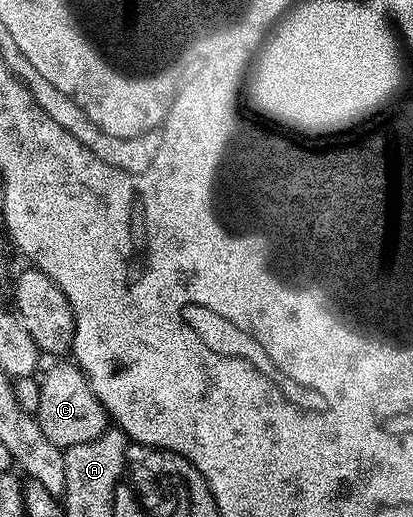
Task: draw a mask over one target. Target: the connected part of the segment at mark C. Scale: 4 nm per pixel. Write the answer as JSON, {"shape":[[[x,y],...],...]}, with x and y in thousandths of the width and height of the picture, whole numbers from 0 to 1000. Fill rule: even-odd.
{"shape":[[[172,698],[126,702],[133,704],[114,720],[111,716],[102,720],[94,743],[99,783],[90,809],[99,838],[128,863],[145,868],[225,853],[264,826],[264,805],[257,791],[245,783],[245,776],[235,776],[194,710],[184,710]]]}

